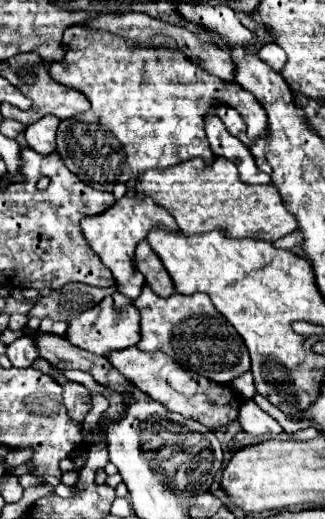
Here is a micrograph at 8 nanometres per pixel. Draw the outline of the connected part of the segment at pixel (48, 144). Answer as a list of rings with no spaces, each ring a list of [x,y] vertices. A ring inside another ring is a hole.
[[[43,116],[35,124],[29,124],[25,128],[25,140],[27,144],[39,152],[39,154],[49,154],[55,150],[55,132],[59,126],[57,116]]]

